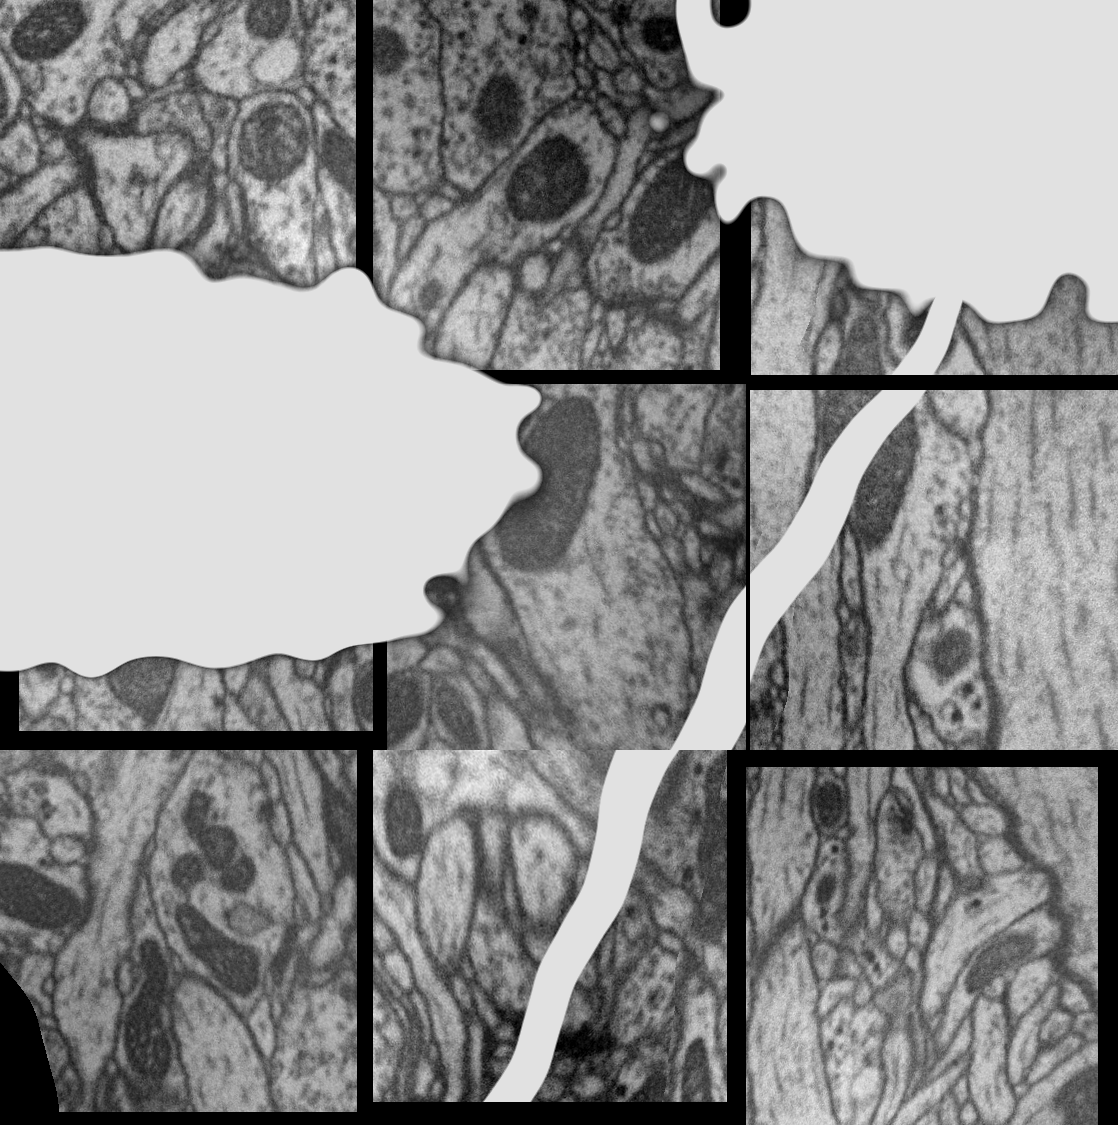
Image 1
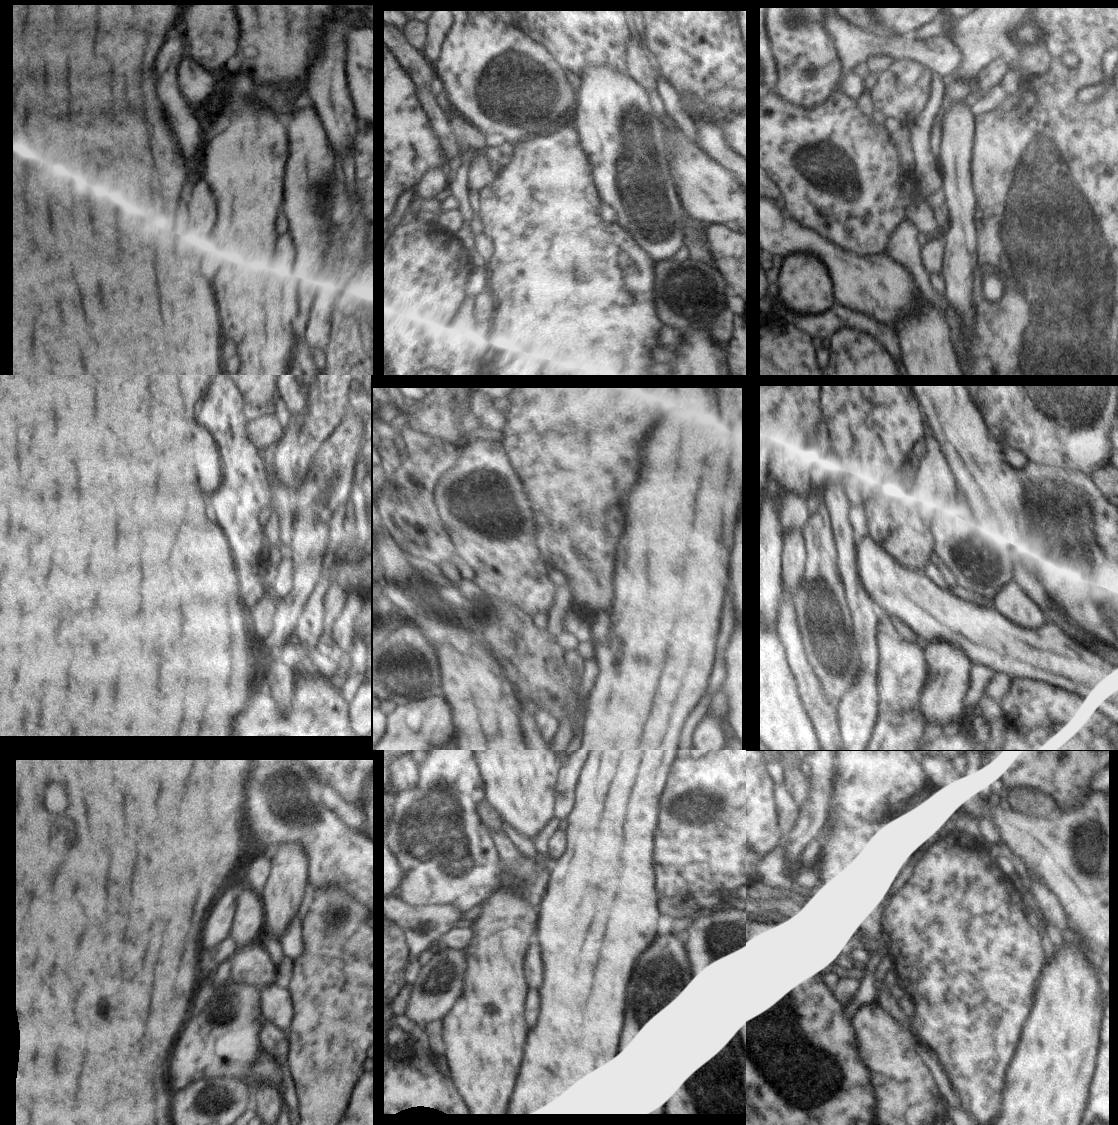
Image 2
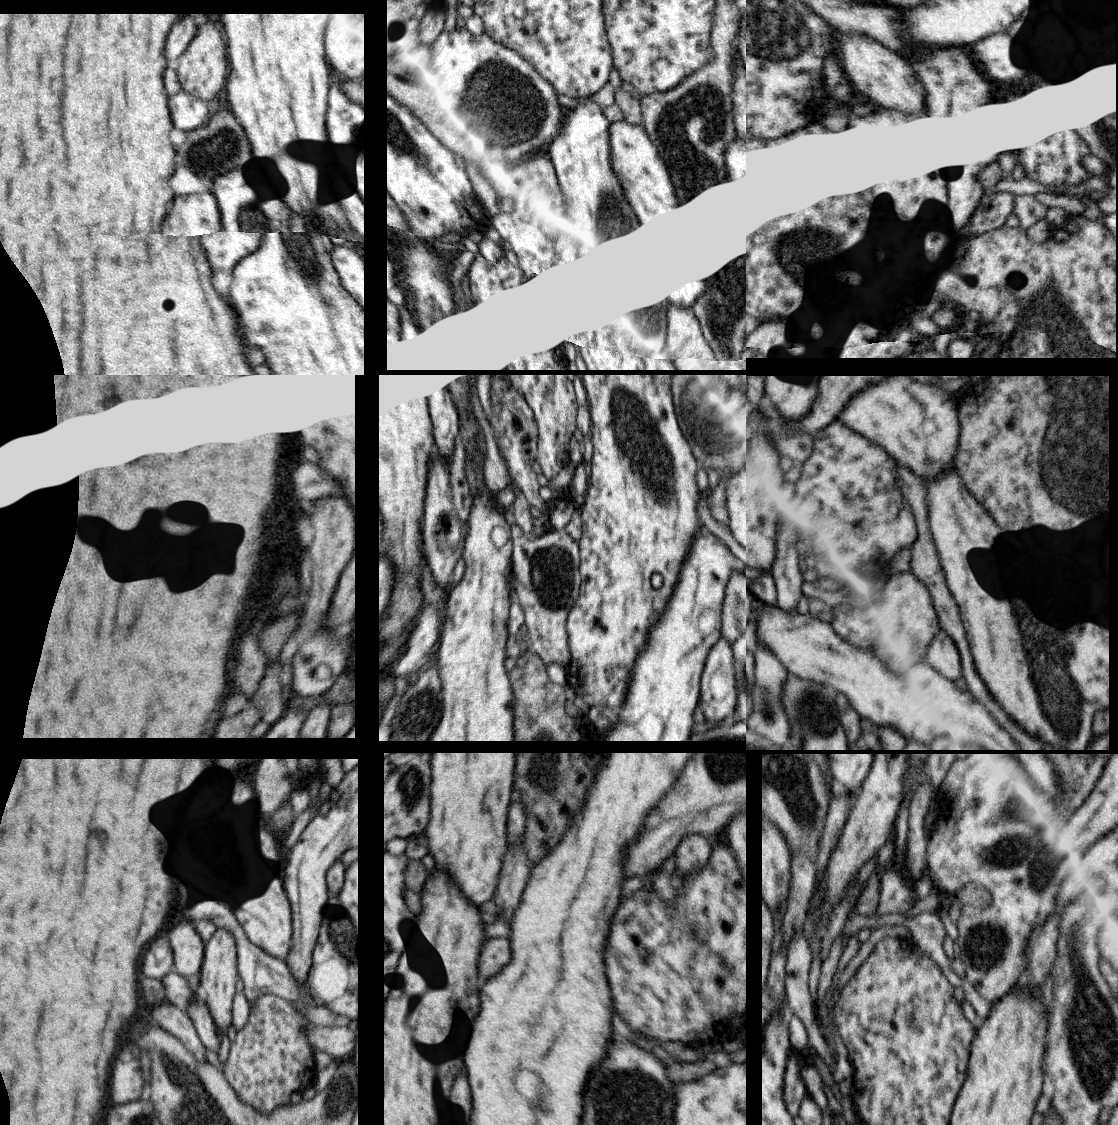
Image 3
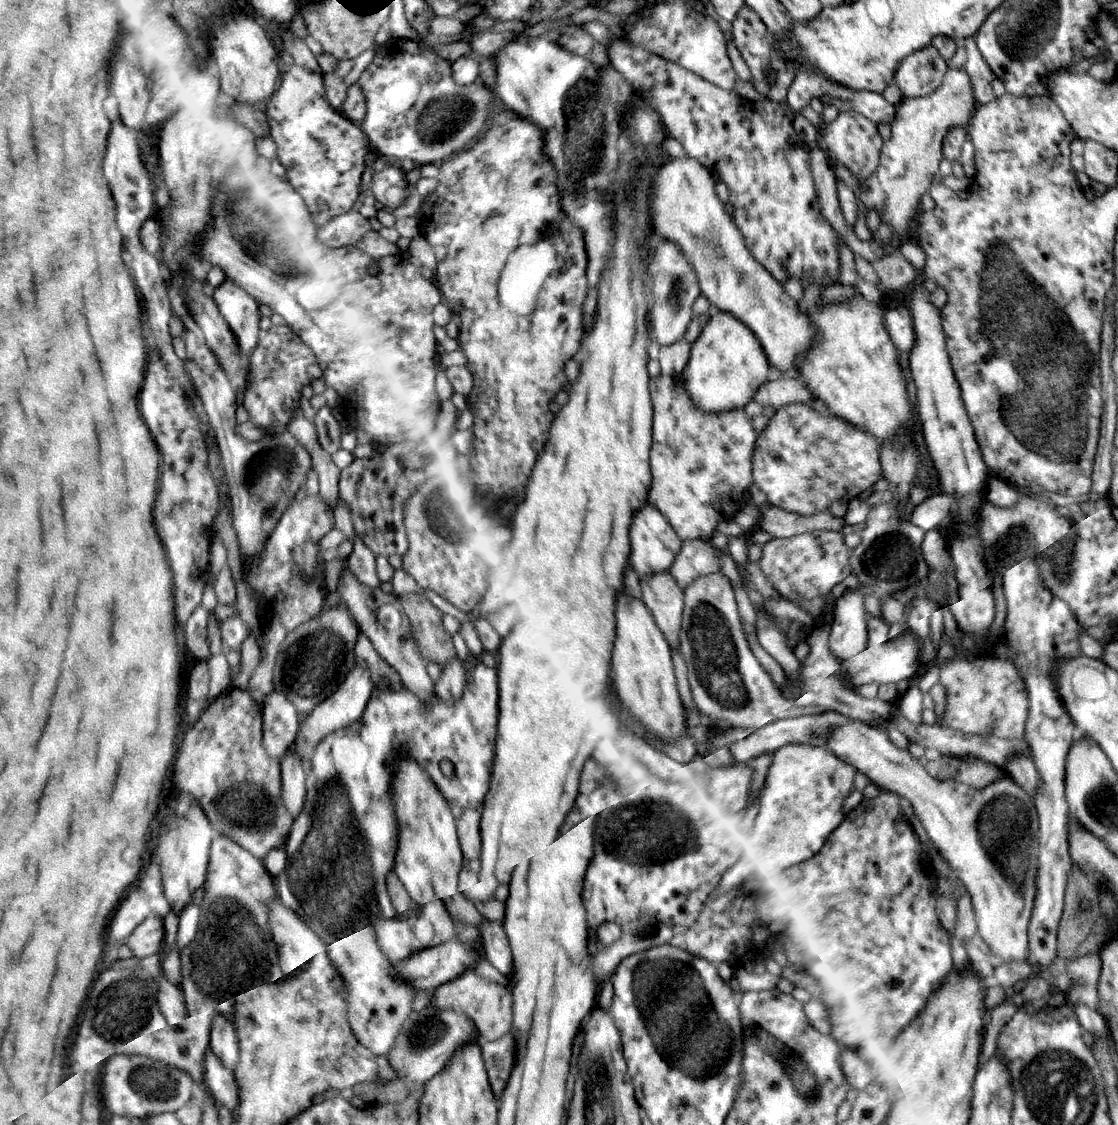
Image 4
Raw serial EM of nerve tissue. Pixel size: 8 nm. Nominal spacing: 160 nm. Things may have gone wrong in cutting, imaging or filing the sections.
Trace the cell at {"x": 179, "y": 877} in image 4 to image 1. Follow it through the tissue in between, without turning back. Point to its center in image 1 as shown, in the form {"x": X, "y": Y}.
{"x": 988, "y": 1089}

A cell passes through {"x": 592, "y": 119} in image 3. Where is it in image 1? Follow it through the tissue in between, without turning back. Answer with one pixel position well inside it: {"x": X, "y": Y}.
{"x": 466, "y": 340}

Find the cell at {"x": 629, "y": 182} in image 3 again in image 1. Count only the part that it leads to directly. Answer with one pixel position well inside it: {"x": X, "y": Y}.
{"x": 562, "y": 170}

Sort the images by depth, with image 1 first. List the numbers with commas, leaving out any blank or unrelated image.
1, 3, 2, 4

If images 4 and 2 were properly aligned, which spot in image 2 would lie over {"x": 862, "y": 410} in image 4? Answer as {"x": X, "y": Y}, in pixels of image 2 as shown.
{"x": 904, "y": 344}

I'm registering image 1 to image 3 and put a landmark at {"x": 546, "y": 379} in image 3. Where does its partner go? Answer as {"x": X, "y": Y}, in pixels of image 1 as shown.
{"x": 676, "y": 393}

